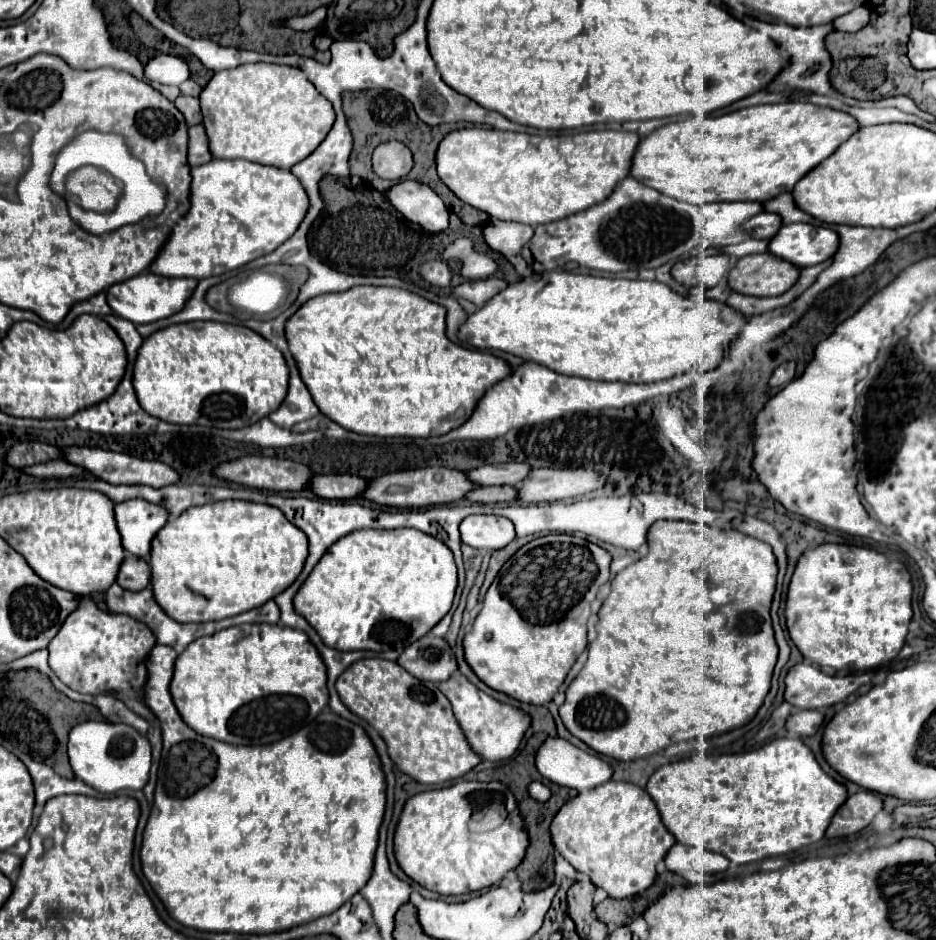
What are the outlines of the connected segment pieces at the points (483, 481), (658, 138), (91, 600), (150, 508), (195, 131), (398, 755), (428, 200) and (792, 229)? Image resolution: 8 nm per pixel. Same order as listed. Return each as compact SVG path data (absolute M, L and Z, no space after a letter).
M499 463L499 465L483 465L467 471L467 479L475 485L519 485L521 479L529 473L529 465L525 463Z
M775 103L745 107L719 117L689 117L685 121L669 123L655 129L651 135L639 141L637 151L631 159L629 175L639 183L667 195L677 201L693 205L707 205L719 201L767 201L777 197L781 191L793 191L795 183L805 177L823 159L835 153L835 149L847 141L859 123L841 111L817 107L813 103Z
M94 592L79 596L77 609L63 621L57 637L47 645L49 665L55 675L77 693L113 693L127 703L129 709L145 719L155 719L149 707L143 703L143 685L147 679L145 659L155 645L155 637L143 623L133 621L127 615L115 615L101 611L97 603L102 601L103 593Z
M143 499L123 501L115 505L113 511L123 549L137 557L149 555L151 541L155 533L167 523L169 513L161 505L153 505Z
M203 125L189 127L189 149L187 149L187 155L189 155L191 167L211 161L211 153L209 153L207 135L205 135Z
M359 659L339 675L335 689L343 705L383 737L395 767L419 783L437 785L457 779L481 761L481 757L469 749L453 717L451 703L439 687L431 681L415 679L395 661Z
M401 181L385 189L383 197L405 219L421 225L429 233L439 233L449 225L449 211L441 197L419 181Z
M793 223L783 225L779 229L779 233L769 241L767 251L803 269L833 257L837 247L839 237L835 231L827 227L815 227L809 223Z

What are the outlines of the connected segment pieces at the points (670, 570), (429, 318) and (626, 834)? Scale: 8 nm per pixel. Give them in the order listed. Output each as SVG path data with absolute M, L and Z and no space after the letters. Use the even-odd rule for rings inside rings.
M657 521L649 531L649 553L647 557L639 559L637 563L631 563L627 569L617 573L611 581L611 593L603 601L597 617L597 637L589 645L589 657L579 671L579 675L573 679L573 683L567 689L567 699L559 707L559 717L563 725L569 729L571 735L587 743L593 751L619 759L619 761L635 761L653 753L663 751L665 747L689 741L695 737L713 737L721 735L729 729L741 727L749 723L757 709L763 705L765 695L769 693L769 681L773 667L777 663L777 643L773 637L771 627L771 599L775 593L775 577L777 577L777 563L775 555L771 553L771 545L747 537L733 529L717 529L717 527L705 527L697 523L685 523L685 521Z
M351 287L349 291L343 293L327 293L327 295L319 295L309 299L307 303L303 303L285 323L285 339L289 343L289 351L295 357L295 363L299 367L299 373L303 377L303 383L307 385L307 389L313 393L313 401L319 407L319 411L329 417L331 421L335 421L337 425L341 425L347 431L359 433L359 435L377 435L377 437L435 437L435 435L445 435L451 429L459 427L463 421L469 419L469 415L475 409L477 399L497 381L505 379L511 373L511 367L485 351L477 351L477 349L465 349L457 343L451 343L445 337L445 307L431 303L411 291L403 291L403 289L395 289L395 287Z
M611 779L595 789L581 791L577 797L567 801L563 809L557 811L557 815L551 821L551 843L579 873L585 873L595 887L603 889L613 899L623 899L645 891L653 883L655 865L671 849L675 837L663 827L657 807L651 801L651 797L647 797L645 789L633 783Z

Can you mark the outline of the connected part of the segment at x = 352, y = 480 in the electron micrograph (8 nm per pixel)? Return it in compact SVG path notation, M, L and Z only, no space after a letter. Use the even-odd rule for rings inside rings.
M315 475L309 489L323 499L357 499L367 481L357 475Z

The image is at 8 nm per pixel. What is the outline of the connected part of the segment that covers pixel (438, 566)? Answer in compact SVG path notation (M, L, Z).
M363 529L335 541L319 559L311 575L297 591L293 605L309 625L319 633L323 643L337 651L397 651L401 653L409 643L427 635L441 617L451 609L457 587L457 567L447 545L427 537L415 529Z

